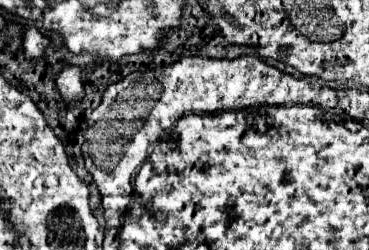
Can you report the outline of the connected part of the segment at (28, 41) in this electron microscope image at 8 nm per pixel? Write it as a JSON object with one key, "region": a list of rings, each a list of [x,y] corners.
{"region":[[[25,26],[25,34],[23,34],[23,50],[25,50],[27,60],[31,60],[31,58],[41,60],[47,46],[49,46],[49,40],[47,40],[35,26]]]}

